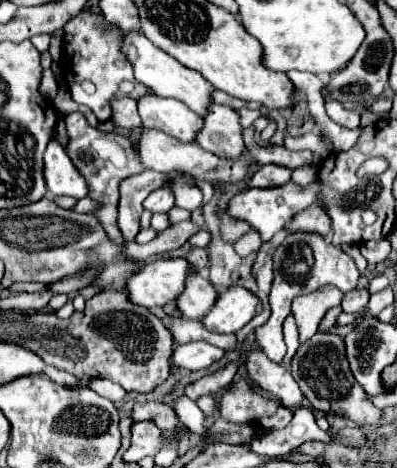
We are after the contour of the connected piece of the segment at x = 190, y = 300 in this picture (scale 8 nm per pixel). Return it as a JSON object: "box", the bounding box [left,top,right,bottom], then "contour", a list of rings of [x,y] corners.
{"box":[177,274,217,320],"contour":[[[193,274],[189,282],[185,282],[185,290],[181,292],[181,298],[177,298],[177,310],[183,318],[197,320],[203,314],[209,312],[217,298],[217,292],[213,290],[211,282],[201,278],[199,274]]]}

